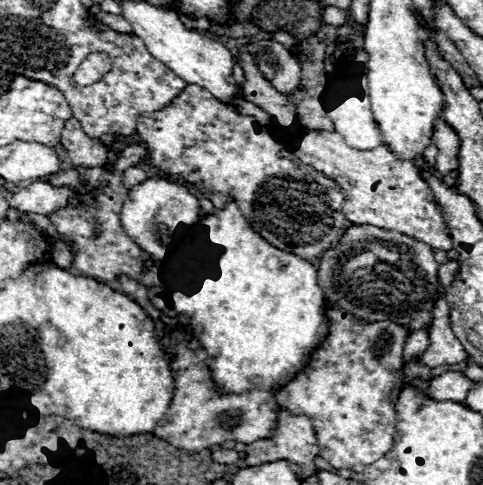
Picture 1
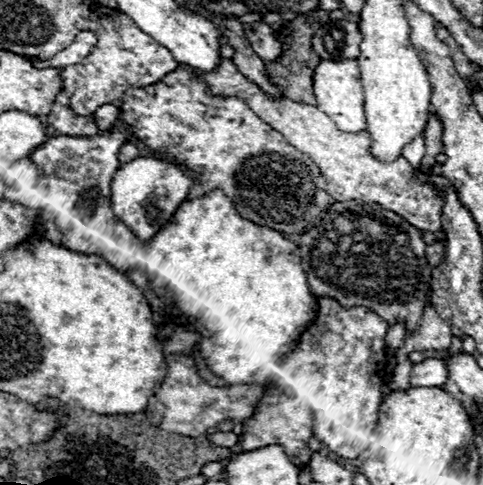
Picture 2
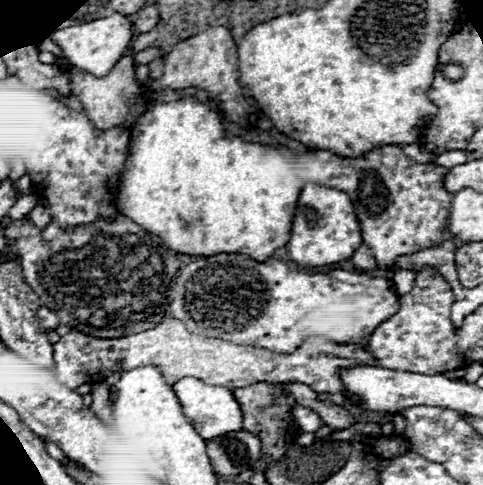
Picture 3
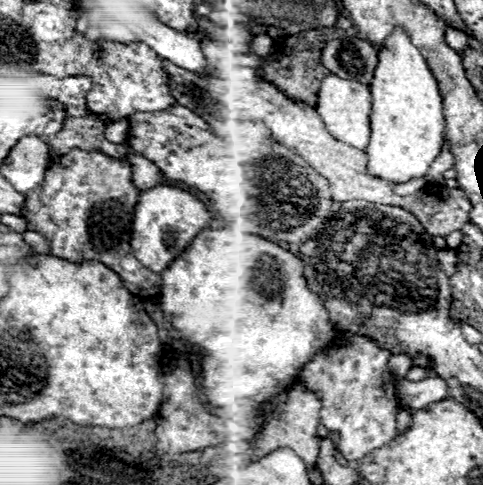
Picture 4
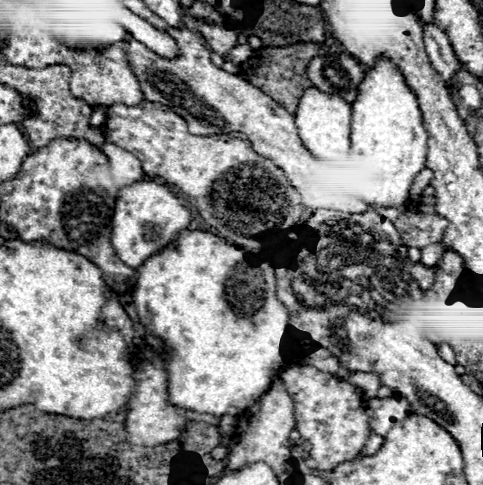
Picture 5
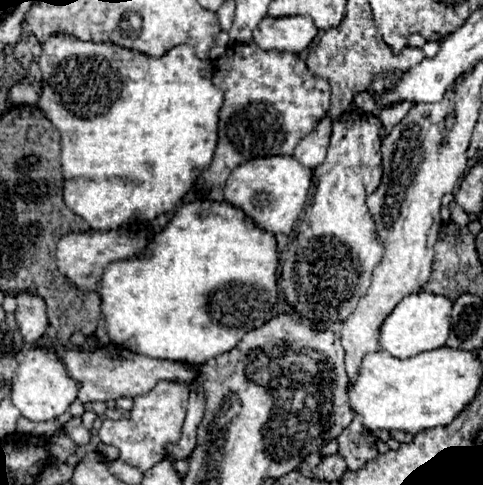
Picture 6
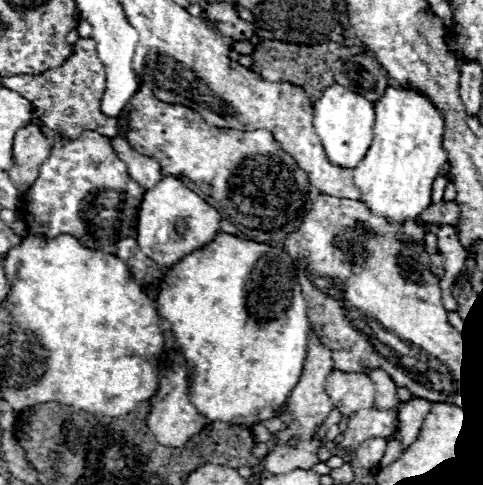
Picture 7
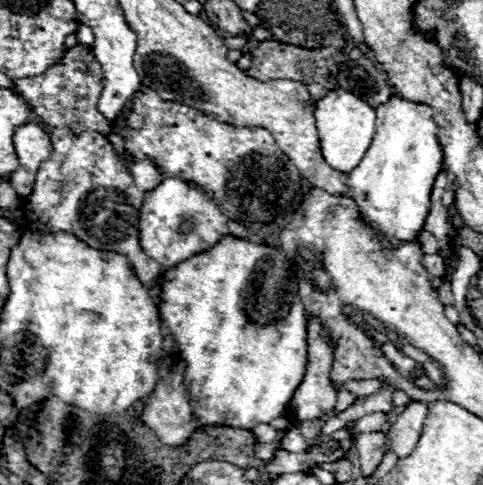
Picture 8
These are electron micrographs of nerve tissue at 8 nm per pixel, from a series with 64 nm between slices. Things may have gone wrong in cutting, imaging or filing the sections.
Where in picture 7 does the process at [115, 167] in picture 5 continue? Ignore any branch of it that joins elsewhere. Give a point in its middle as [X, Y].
[147, 172]

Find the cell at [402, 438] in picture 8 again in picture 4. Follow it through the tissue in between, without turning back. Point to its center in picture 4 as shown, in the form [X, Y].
[416, 396]

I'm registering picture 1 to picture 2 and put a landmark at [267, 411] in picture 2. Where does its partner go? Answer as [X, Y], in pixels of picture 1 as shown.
[273, 425]

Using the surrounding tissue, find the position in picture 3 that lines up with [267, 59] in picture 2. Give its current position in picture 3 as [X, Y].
[288, 403]

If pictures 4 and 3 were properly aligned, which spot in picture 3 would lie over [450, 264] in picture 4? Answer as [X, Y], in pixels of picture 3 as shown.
[45, 317]

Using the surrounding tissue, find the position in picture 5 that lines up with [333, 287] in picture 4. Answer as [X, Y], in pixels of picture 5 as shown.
[308, 299]

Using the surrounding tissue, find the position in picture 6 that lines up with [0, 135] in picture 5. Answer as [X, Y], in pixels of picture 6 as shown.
[301, 22]

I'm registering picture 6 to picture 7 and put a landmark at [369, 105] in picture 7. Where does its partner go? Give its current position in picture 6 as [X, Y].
[440, 344]

